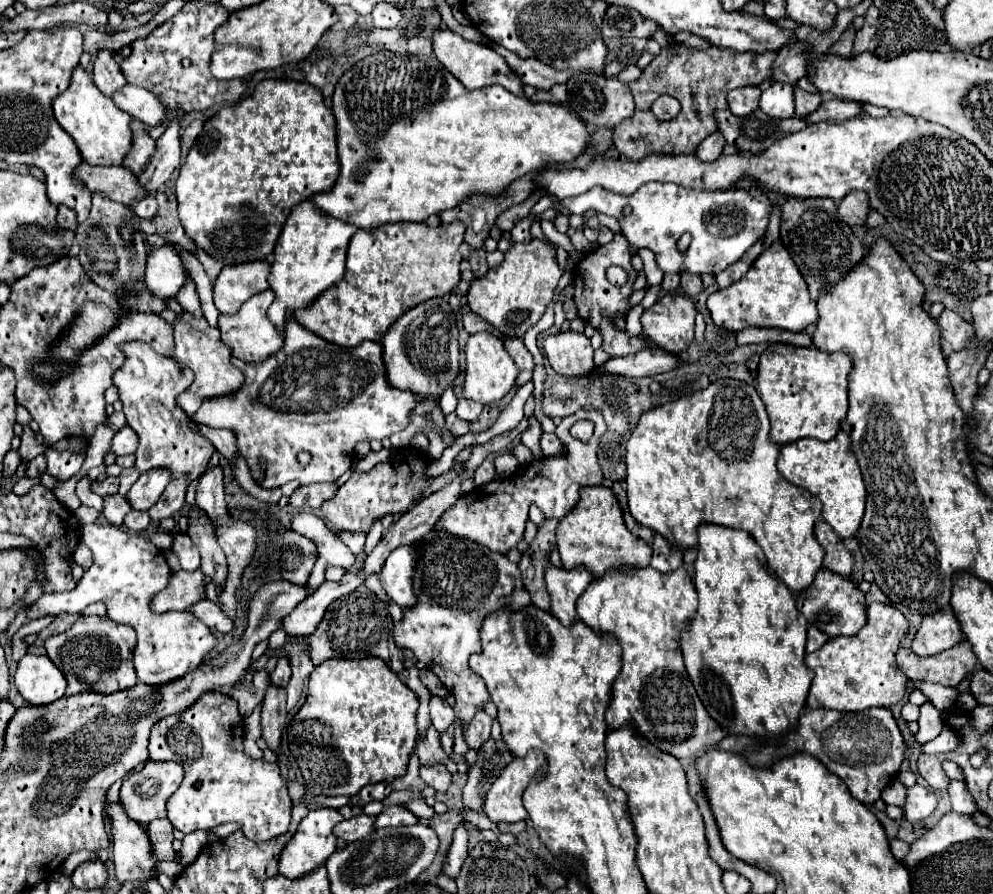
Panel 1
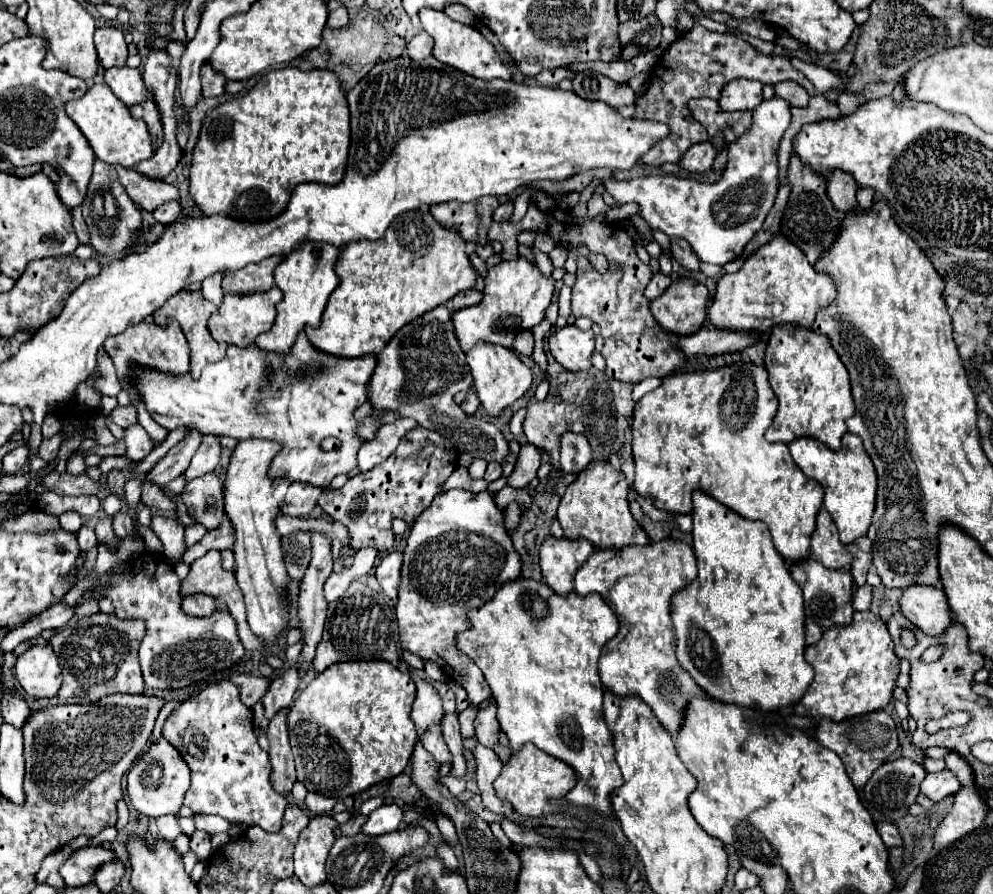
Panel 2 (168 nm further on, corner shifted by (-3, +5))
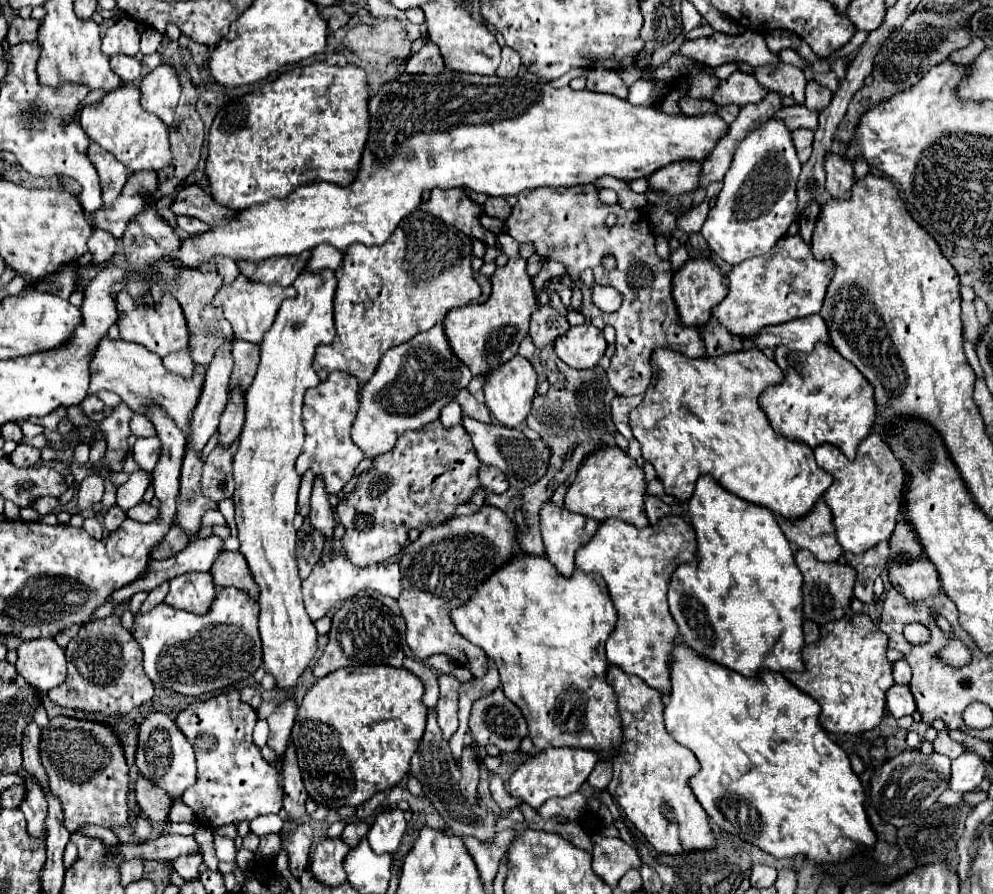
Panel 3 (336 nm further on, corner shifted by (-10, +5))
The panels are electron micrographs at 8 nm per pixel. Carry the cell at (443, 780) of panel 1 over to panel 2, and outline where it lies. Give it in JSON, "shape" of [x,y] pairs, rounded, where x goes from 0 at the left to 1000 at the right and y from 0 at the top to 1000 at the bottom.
{"shape":[[[439,812],[439,817],[431,817],[431,821],[425,821],[423,832],[437,846],[441,855],[455,855],[455,843],[451,843],[447,826],[443,826],[443,812]]]}

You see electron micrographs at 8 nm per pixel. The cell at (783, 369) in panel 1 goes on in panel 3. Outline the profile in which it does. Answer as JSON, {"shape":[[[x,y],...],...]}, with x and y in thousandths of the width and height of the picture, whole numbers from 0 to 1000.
{"shape":[[[825,385],[817,396],[799,394],[791,387],[784,387],[780,389],[780,405],[789,414],[791,423],[784,430],[774,432],[764,445],[764,454],[772,461],[780,481],[784,481],[784,485],[793,490],[807,492],[819,501],[825,497],[839,497],[855,515],[861,515],[863,499],[867,492],[873,490],[873,485],[877,485],[877,477],[881,474],[881,463],[883,463],[879,432],[873,427],[873,423],[869,423],[869,418],[865,418],[865,414],[857,409],[857,405],[853,405],[845,394],[841,396],[841,389],[833,385]]]}

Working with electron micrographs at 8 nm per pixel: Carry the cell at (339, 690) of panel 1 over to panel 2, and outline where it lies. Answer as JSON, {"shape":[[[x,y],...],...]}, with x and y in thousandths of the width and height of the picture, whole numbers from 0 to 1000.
{"shape":[[[387,738],[338,740],[318,754],[290,796],[300,872],[312,886],[344,895],[407,864],[421,830],[413,803],[417,781],[415,756]]]}

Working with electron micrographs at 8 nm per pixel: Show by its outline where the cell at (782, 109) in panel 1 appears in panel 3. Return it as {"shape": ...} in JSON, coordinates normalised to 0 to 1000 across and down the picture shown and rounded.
{"shape":[[[776,132],[756,148],[742,163],[738,183],[722,219],[722,228],[714,235],[714,242],[706,255],[706,262],[716,280],[736,298],[758,286],[774,284],[805,242],[801,215],[805,195],[807,181],[797,159],[797,148],[787,134]]]}

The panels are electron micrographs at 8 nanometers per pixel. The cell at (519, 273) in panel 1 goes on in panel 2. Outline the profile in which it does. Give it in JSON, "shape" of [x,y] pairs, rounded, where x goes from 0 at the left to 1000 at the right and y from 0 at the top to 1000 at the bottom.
{"shape":[[[522,289],[520,293],[504,293],[502,298],[491,300],[491,309],[487,311],[487,315],[489,320],[485,327],[485,338],[455,351],[459,376],[467,394],[471,394],[481,380],[514,389],[520,371],[536,369],[548,358],[548,349],[558,327],[558,311],[548,309],[544,300],[530,289]]]}

